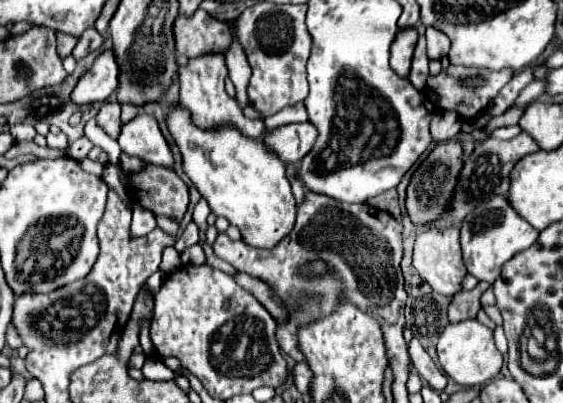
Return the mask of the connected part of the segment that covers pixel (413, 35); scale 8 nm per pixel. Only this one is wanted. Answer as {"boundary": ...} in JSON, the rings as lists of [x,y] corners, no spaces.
{"boundary":[[[410,28],[410,30],[400,30],[396,34],[396,40],[392,44],[392,50],[390,50],[390,68],[400,76],[400,78],[408,78],[408,70],[410,70],[410,64],[412,64],[412,52],[414,52],[414,46],[416,46],[416,40],[418,40],[418,32],[416,28]]]}

